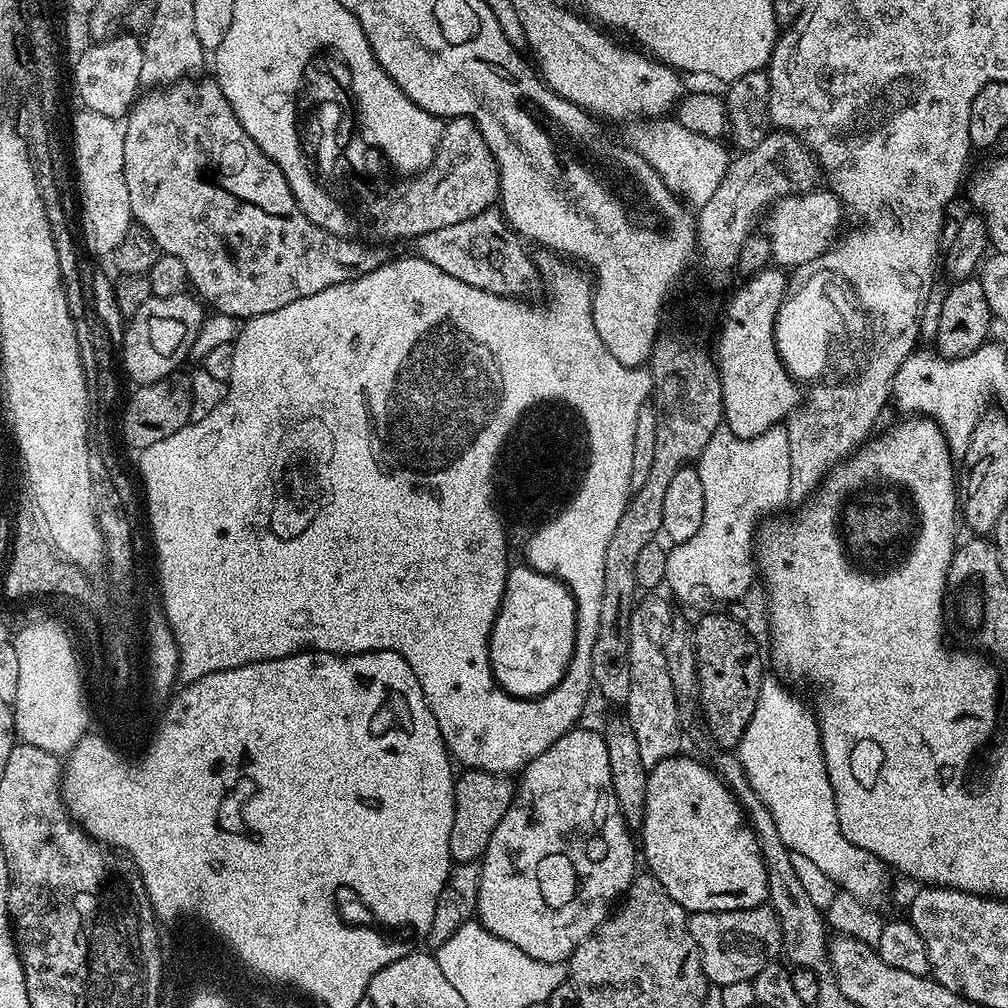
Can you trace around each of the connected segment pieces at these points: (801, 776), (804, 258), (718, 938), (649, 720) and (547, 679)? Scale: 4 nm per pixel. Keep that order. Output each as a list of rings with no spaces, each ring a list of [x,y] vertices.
[[[765,678],[761,682],[750,726],[746,726],[738,745],[740,764],[746,770],[746,778],[758,794],[758,798],[770,810],[774,826],[778,834],[782,834],[782,842],[786,842],[789,852],[792,853],[794,874],[798,874],[798,879],[802,882],[806,894],[814,901],[814,906],[822,910],[828,909],[830,902],[834,902],[838,889],[854,894],[854,898],[858,898],[864,904],[879,905],[879,900],[884,896],[886,865],[874,854],[854,846],[850,838],[842,834],[838,826],[834,790],[826,774],[826,762],[822,754],[820,728],[816,725],[815,711],[809,705],[807,708],[791,692],[793,689],[787,683],[776,680]]]
[[[813,190],[784,196],[767,209],[767,216],[768,221],[765,222],[762,232],[770,242],[773,261],[781,269],[795,270],[828,251],[841,231],[840,223],[846,217],[846,209],[834,193]]]
[[[770,906],[733,912],[693,912],[688,918],[688,929],[700,951],[702,970],[712,986],[755,980],[765,966],[781,955],[784,947],[780,920]]]
[[[639,622],[632,625],[630,638],[630,698],[626,705],[626,719],[638,738],[638,750],[645,770],[658,766],[666,758],[677,755],[680,748],[680,708],[674,698],[674,685],[666,671],[663,647],[651,640]]]
[[[564,592],[564,600],[506,600],[500,601],[499,613],[492,624],[489,640],[489,660],[499,686],[520,699],[543,696],[559,684],[568,668],[576,644],[576,602],[572,592]]]

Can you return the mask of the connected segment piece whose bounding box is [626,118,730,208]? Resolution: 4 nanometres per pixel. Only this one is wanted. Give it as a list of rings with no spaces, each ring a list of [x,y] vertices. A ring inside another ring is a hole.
[[[654,118],[647,122],[636,122],[626,137],[628,147],[642,158],[662,178],[667,188],[689,205],[699,208],[718,190],[718,185],[725,177],[730,159],[720,140],[706,138],[686,129],[674,118]]]

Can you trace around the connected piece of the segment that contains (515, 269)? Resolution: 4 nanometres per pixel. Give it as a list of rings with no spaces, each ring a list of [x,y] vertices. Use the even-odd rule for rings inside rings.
[[[490,207],[474,218],[467,218],[458,225],[430,230],[415,237],[415,255],[421,256],[458,282],[469,283],[496,296],[532,298],[540,292],[540,274],[536,264],[528,257],[525,241],[504,219],[495,207]]]

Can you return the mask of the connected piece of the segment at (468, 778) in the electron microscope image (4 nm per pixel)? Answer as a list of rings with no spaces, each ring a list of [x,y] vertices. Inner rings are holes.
[[[477,768],[461,771],[455,777],[454,786],[454,827],[450,829],[450,854],[458,864],[470,864],[479,861],[490,846],[498,822],[510,810],[514,795],[514,784],[507,775],[499,772],[483,772]]]

